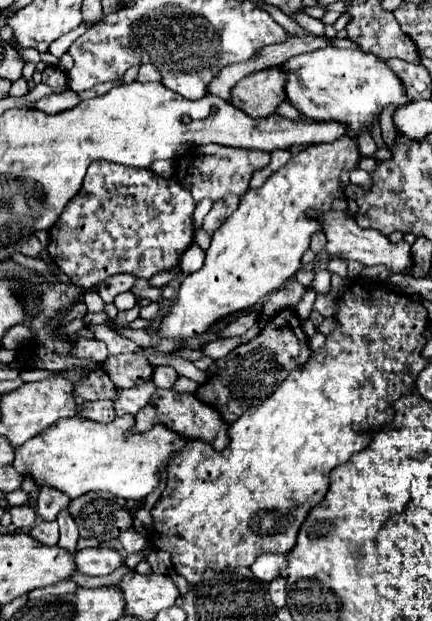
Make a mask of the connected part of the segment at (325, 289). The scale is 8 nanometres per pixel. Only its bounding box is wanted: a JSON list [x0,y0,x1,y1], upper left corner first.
[312,270,330,294]

